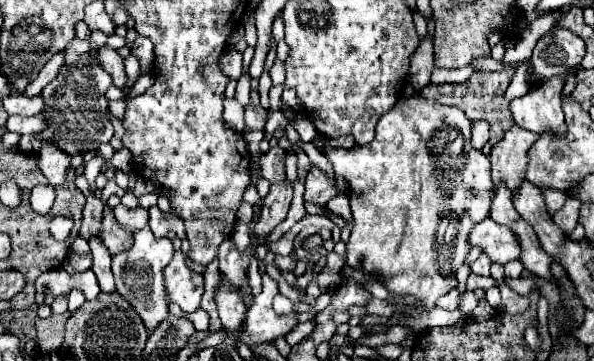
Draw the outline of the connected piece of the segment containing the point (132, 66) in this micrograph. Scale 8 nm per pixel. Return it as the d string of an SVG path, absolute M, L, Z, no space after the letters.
M130 55L124 59L124 65L126 65L126 73L128 73L128 83L126 87L132 87L134 81L138 79L138 73L140 73L140 63L138 63L138 57L136 55Z

